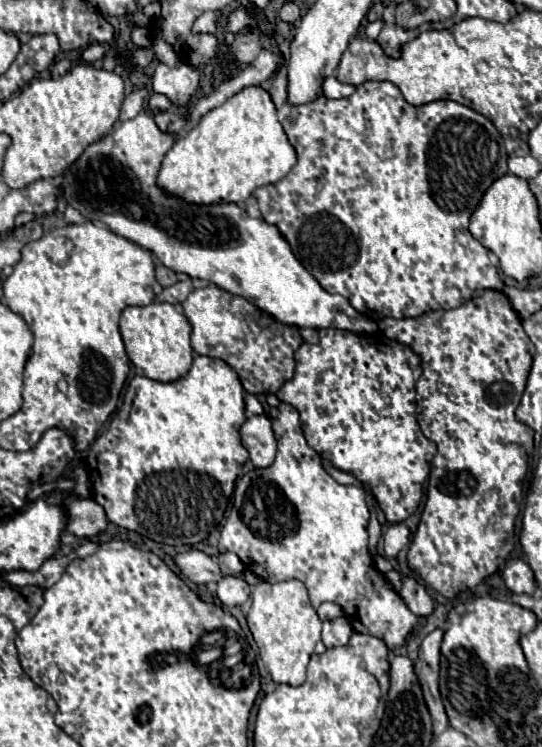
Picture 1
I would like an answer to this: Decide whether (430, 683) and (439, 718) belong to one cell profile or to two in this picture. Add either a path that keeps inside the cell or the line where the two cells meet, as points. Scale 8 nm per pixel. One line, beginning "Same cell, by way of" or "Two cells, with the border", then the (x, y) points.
Same cell, by way of (436, 701)

